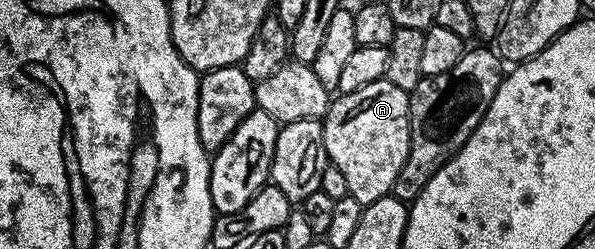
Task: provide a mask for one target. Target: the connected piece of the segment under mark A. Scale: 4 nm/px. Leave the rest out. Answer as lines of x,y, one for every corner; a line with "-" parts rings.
386,79
368,83
365,87
357,87
357,91
339,93
321,120
327,160
345,175
349,186
347,196
357,199
357,203
362,205
388,196
394,190
397,175
401,175
401,167
405,167
405,159
411,150
411,99
408,90
393,87
393,83

